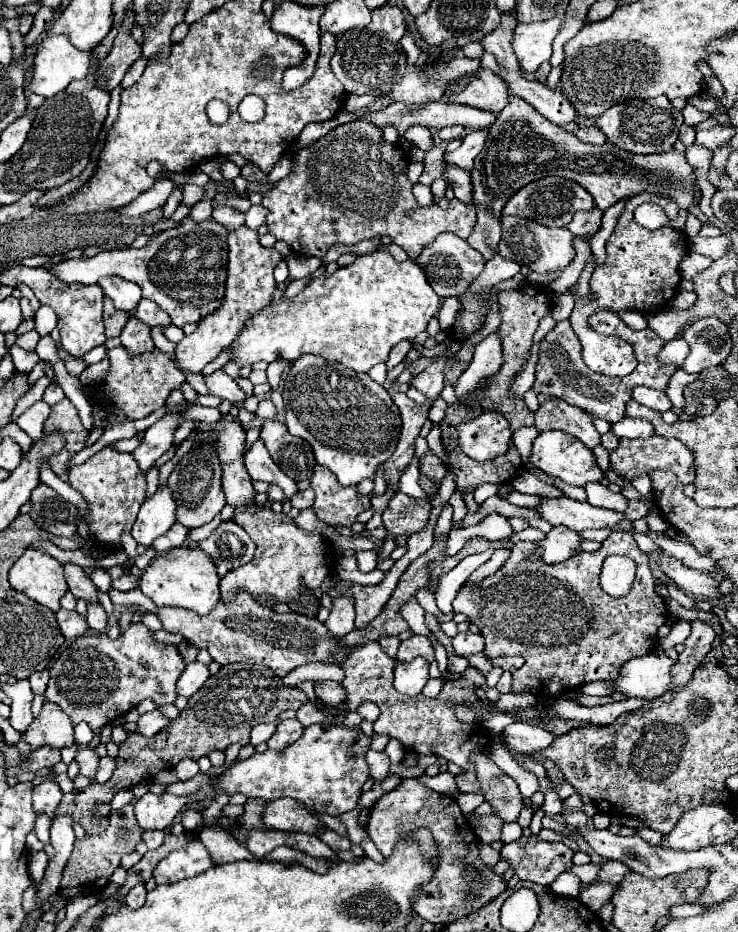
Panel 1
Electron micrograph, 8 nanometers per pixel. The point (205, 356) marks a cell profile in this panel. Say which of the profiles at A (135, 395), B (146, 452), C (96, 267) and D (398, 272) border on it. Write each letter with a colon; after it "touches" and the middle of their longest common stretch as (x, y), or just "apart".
A: touches (178, 367)
B: apart
C: touches (225, 282)
D: touches (247, 320)

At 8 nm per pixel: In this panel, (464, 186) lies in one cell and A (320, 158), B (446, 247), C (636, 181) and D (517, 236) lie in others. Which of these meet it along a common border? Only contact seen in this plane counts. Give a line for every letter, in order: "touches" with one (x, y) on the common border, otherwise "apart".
A: touches (463, 202)
B: apart
C: touches (472, 187)
D: apart

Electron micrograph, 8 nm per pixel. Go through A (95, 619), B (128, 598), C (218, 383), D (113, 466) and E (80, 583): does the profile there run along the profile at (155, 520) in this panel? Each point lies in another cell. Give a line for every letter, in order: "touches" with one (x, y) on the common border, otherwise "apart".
A: apart
B: apart
C: apart
D: touches (136, 515)
E: apart

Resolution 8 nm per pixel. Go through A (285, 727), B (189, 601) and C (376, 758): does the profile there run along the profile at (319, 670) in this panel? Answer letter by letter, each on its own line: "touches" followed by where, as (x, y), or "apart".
A: apart
B: apart
C: apart

